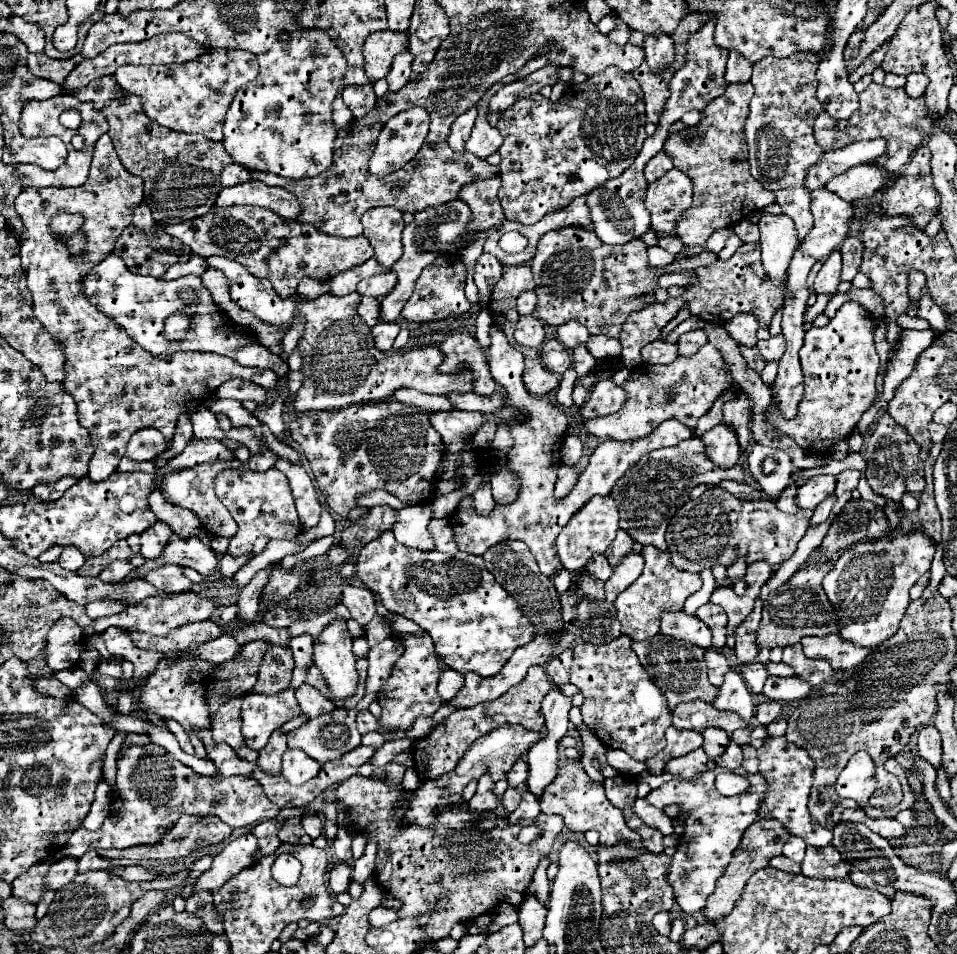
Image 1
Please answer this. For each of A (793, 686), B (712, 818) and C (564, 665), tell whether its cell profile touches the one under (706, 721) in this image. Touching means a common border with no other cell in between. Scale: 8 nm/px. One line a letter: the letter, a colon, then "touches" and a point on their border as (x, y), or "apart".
A: apart
B: apart
C: apart

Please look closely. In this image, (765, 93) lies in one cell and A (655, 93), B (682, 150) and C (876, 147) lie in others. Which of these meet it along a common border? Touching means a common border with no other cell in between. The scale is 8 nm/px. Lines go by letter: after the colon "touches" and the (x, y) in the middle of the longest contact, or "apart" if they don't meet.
A: apart
B: touches (747, 146)
C: touches (807, 173)

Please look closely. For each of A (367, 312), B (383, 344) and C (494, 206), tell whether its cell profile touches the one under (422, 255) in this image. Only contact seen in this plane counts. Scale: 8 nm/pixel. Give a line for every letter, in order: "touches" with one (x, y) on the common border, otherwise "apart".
A: touches (380, 309)
B: touches (388, 322)
C: touches (470, 213)

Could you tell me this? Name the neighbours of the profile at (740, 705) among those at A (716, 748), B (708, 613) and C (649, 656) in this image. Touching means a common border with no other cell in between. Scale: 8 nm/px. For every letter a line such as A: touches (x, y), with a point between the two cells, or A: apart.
A: apart
B: apart
C: touches (716, 695)

